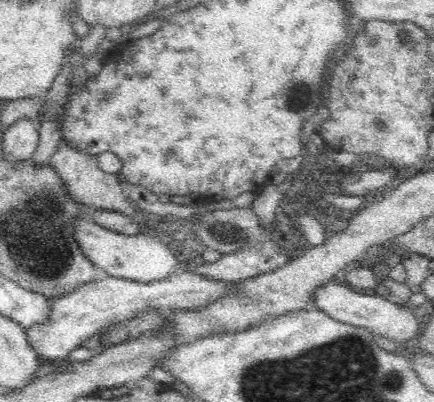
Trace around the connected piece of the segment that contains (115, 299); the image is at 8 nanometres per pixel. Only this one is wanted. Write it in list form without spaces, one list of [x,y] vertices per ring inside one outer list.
[[[183,267],[178,272],[172,273],[167,279],[159,279],[149,283],[133,281],[132,279],[116,278],[113,276],[93,280],[89,283],[80,285],[75,291],[51,298],[51,317],[49,317],[49,321],[47,321],[47,323],[39,323],[39,325],[35,323],[35,325],[27,327],[27,329],[25,329],[25,332],[27,332],[27,340],[29,340],[29,346],[37,351],[37,354],[40,356],[48,357],[53,360],[65,358],[69,356],[76,347],[81,346],[86,339],[91,338],[92,335],[99,334],[101,329],[105,329],[105,327],[111,327],[111,325],[129,321],[131,317],[141,315],[141,313],[147,311],[147,309],[167,312],[170,310],[203,307],[221,296],[236,294],[238,292],[238,285],[236,285],[236,283],[237,281],[207,279],[206,277],[201,277],[197,273],[193,273],[186,267]]]

